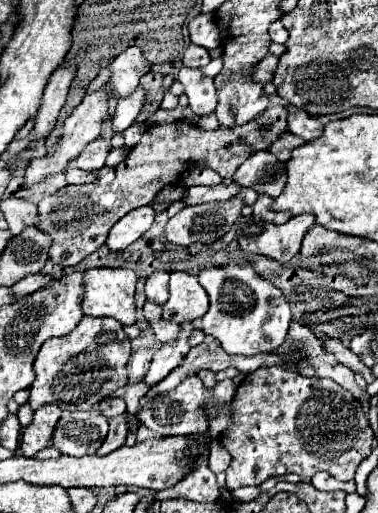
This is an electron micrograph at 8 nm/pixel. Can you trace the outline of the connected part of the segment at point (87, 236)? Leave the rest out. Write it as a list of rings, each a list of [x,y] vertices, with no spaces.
[[[280,102],[268,106],[262,114],[256,116],[256,120],[234,130],[218,128],[212,132],[204,132],[184,120],[164,126],[150,126],[144,132],[142,140],[128,152],[126,160],[116,166],[116,180],[112,184],[108,184],[106,188],[70,184],[56,194],[40,200],[40,218],[36,228],[52,236],[52,246],[48,254],[50,260],[62,266],[76,266],[88,254],[96,252],[106,242],[108,232],[118,218],[138,206],[150,204],[160,188],[176,182],[176,178],[192,166],[192,160],[200,164],[208,162],[210,168],[216,170],[222,178],[232,178],[232,174],[244,162],[244,158],[248,158],[248,154],[268,148],[270,142],[286,132],[286,116],[286,102]]]

